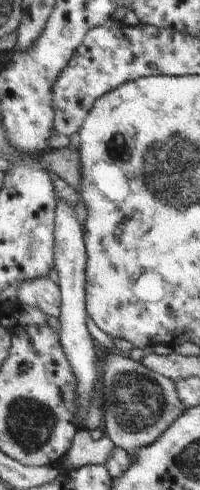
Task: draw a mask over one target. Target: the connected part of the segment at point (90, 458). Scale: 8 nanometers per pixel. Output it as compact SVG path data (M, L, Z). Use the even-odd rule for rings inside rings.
M79 428L71 438L69 450L58 460L55 467L64 472L87 465L104 465L113 448L114 444L105 435L93 440L87 429Z

